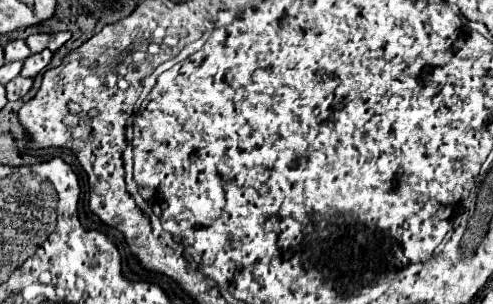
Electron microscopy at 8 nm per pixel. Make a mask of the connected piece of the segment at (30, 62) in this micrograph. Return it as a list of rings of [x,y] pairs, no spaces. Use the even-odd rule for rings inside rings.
[[[43,49],[41,53],[29,55],[29,57],[23,61],[21,75],[23,75],[23,77],[35,77],[39,71],[43,71],[43,69],[47,67],[49,61],[51,61],[51,51],[49,51],[49,49]]]

